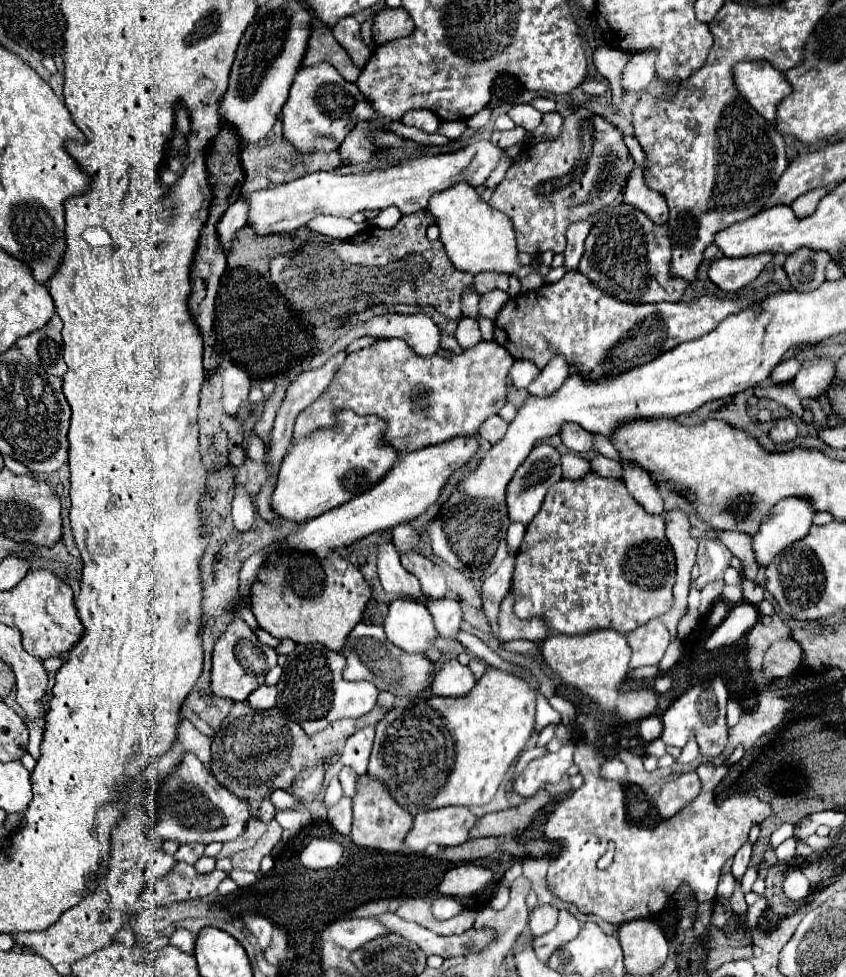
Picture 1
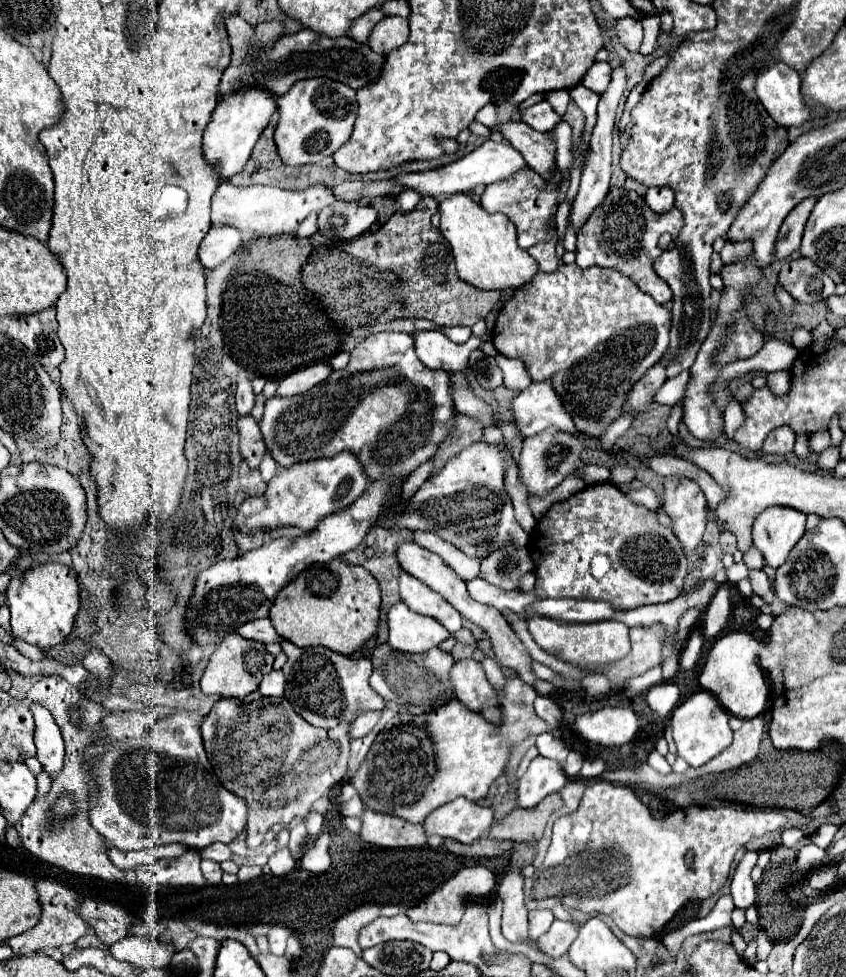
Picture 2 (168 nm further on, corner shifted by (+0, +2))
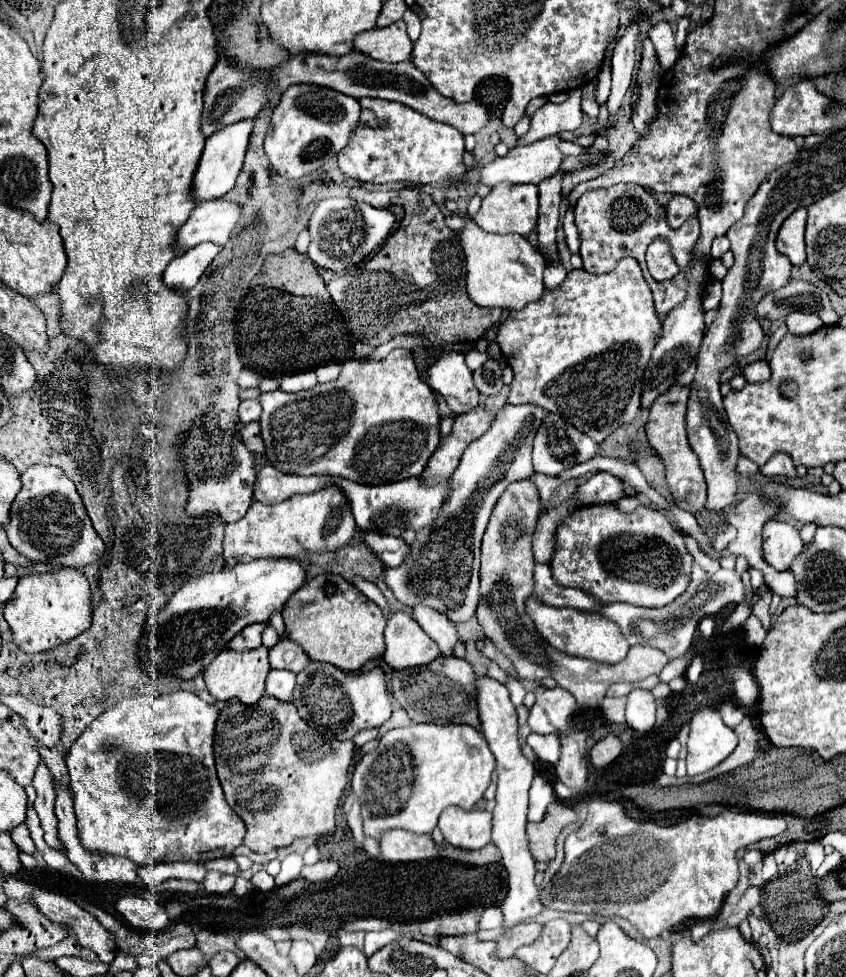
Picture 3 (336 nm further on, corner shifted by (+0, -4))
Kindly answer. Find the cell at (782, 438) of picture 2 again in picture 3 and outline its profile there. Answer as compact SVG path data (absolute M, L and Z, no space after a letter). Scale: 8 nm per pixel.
M778 453L768 461L764 467L760 467L760 473L764 477L796 477L796 467L792 459L786 457L786 453Z

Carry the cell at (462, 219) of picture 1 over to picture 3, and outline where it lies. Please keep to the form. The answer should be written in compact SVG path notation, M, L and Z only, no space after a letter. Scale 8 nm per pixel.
M470 215L466 227L460 231L460 243L466 253L466 287L468 297L478 307L500 307L518 311L532 301L540 301L544 295L542 273L546 267L538 249L522 235L494 235L480 229Z

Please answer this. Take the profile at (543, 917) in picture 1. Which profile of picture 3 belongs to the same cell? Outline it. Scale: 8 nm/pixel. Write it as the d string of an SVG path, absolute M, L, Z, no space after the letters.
M520 923L508 929L498 941L496 941L496 957L508 959L516 953L518 947L532 943L540 935L542 925L540 923Z

